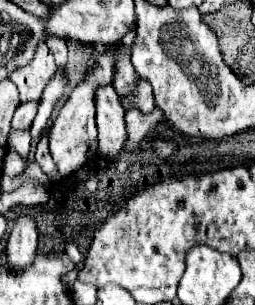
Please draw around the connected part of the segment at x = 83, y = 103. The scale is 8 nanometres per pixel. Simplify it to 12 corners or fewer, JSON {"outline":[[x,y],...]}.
{"outline":[[113,56],[71,92],[51,126],[59,176],[79,170],[97,140],[93,88],[111,84]]}

